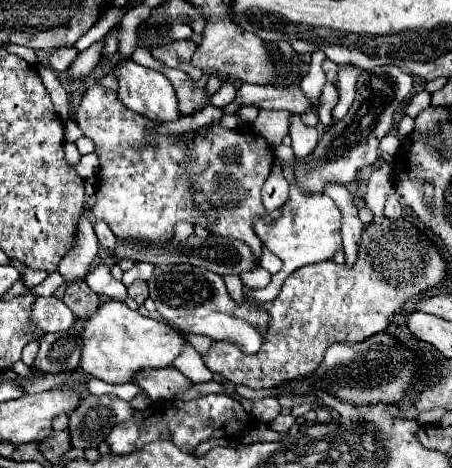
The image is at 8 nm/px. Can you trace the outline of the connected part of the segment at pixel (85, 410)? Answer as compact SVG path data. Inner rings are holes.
M87 395L69 415L71 447L93 449L109 435L111 427L131 419L133 407L115 395Z

